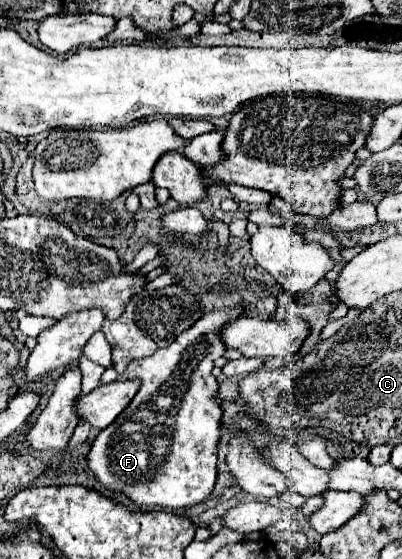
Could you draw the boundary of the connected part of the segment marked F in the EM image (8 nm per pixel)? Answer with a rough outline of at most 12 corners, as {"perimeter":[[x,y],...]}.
{"perimeter":[[212,310],[128,364],[142,386],[88,466],[138,506],[188,508],[218,474]]}

